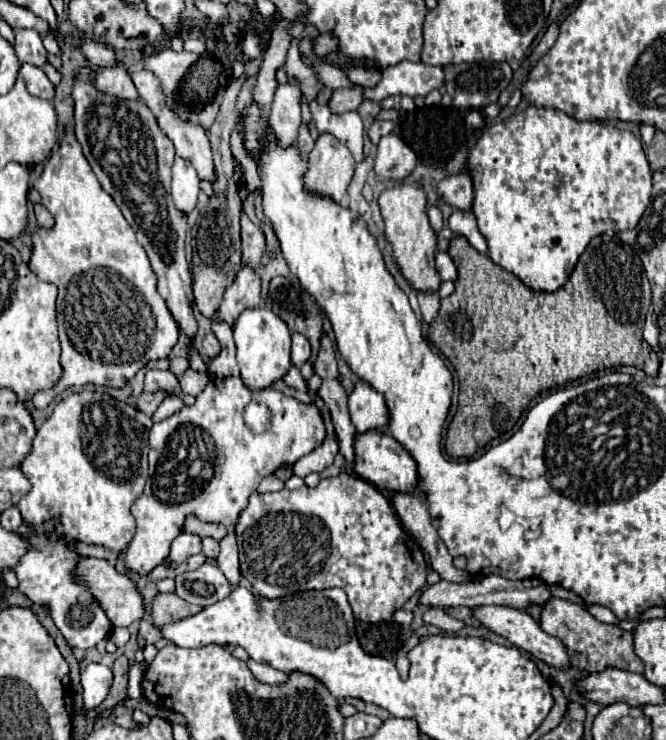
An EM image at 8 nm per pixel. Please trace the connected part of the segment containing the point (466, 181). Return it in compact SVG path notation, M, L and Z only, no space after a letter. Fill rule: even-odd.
M449 175L439 183L439 193L451 207L461 211L469 211L473 205L473 185L469 175Z

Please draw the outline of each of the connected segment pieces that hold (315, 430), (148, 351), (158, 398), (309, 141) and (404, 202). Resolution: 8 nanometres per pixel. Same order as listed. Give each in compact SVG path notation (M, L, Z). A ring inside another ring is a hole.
M239 377L211 379L197 395L195 405L183 407L179 413L155 423L149 431L149 479L143 495L131 507L137 519L137 533L125 555L127 569L149 573L163 563L169 557L171 541L183 531L183 521L189 513L201 521L233 527L237 515L247 507L249 495L257 493L263 477L275 473L281 465L293 465L317 449L323 439L325 423L315 407L307 407L271 387L259 393L251 391ZM253 399L265 403L273 413L271 431L263 435L253 435L243 423L243 409ZM219 455L223 455L221 465L215 463Z
M67 131L65 141L59 151L51 155L45 163L43 173L35 179L33 187L41 195L41 203L53 215L55 225L51 229L39 227L31 235L31 259L29 269L41 279L55 283L59 287L57 297L57 319L61 329L61 379L45 391L33 395L33 405L45 409L59 393L69 387L83 385L105 385L105 387L123 387L133 377L133 365L137 369L145 367L149 361L163 359L171 353L179 339L179 325L167 309L165 299L157 291L157 275L153 275L149 257L145 249L137 243L135 231L129 227L121 209L115 205L109 193L105 193L91 171L91 165L81 153L81 145L73 137L73 131Z
M159 391L159 393L143 393L143 395L139 397L137 409L151 417L151 415L155 413L155 409L161 405L161 401L163 401L165 397L169 397L169 393L167 393L167 391Z
M302 124L299 128L298 137L297 137L297 147L301 149L301 153L308 156L314 147L315 141L310 135L310 131L307 125Z
M399 183L391 189L385 189L379 195L381 217L385 221L385 237L393 245L393 257L411 283L413 289L435 293L439 289L439 275L435 271L435 253L437 253L437 235L427 217L427 193L421 183Z

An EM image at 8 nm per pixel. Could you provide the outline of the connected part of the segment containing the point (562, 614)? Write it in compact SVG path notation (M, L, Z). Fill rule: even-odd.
M551 597L541 611L539 625L547 635L553 635L563 641L563 645L571 653L573 665L583 673L601 673L607 667L617 667L617 669L635 671L635 673L643 671L643 663L633 651L633 633L623 631L617 625L607 625L597 621L585 607L577 603Z

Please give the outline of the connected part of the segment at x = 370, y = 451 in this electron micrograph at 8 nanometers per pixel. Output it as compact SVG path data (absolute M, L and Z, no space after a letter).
M369 431L357 435L355 439L355 473L373 483L377 489L387 489L391 493L419 493L419 473L415 459L397 443L391 435L383 431Z

